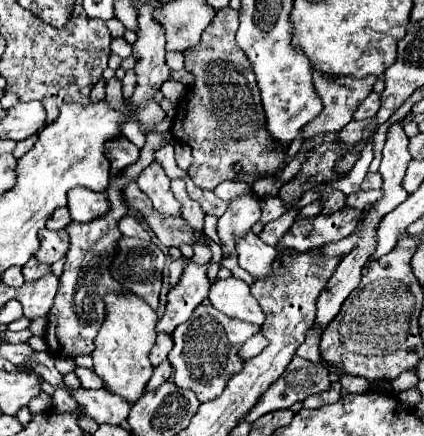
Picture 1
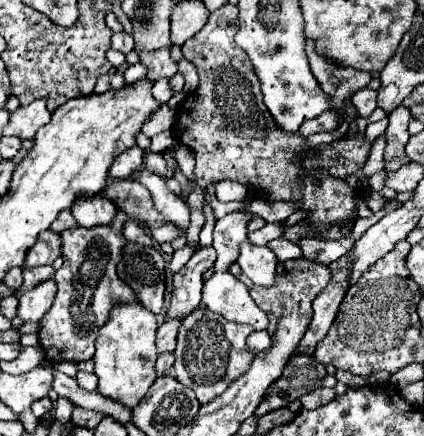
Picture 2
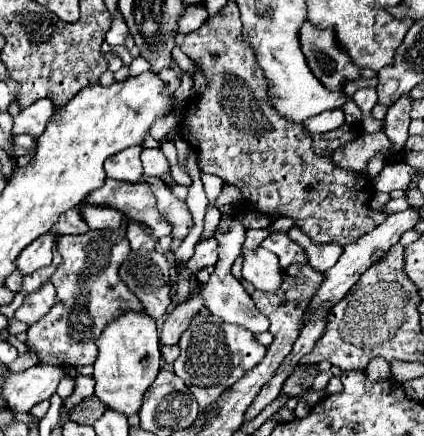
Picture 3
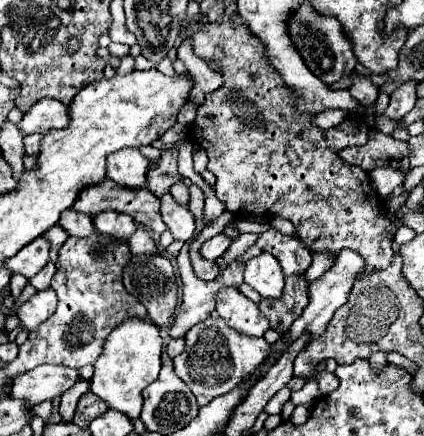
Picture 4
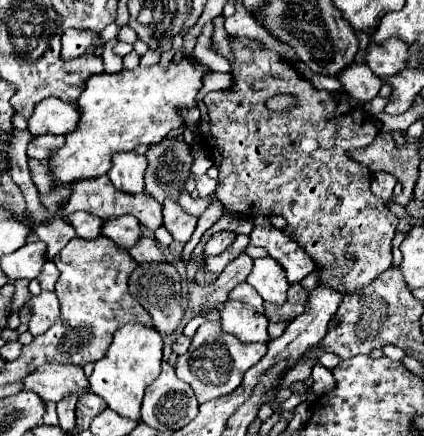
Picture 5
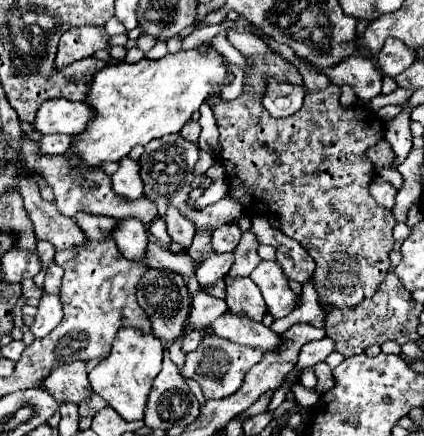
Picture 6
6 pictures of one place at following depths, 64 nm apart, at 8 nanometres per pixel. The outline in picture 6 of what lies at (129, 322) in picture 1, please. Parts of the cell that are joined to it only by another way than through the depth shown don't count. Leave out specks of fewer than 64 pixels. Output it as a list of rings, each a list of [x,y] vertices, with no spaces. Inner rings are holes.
[[[122,328],[114,338],[110,354],[88,374],[92,390],[100,394],[124,420],[142,420],[152,380],[162,368],[162,352],[162,342],[152,332],[144,334],[136,328]]]

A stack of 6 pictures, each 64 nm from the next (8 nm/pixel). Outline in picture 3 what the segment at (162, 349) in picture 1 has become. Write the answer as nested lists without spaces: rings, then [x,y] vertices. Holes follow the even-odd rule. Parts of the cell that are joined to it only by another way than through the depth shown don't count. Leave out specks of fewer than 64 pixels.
[[[202,284],[198,286],[198,292],[194,298],[190,298],[188,302],[184,302],[182,306],[174,308],[174,312],[168,314],[168,318],[162,324],[162,332],[160,332],[160,344],[162,346],[176,344],[180,340],[180,332],[184,332],[184,328],[188,326],[188,320],[192,320],[194,312],[204,306],[200,290],[202,290]]]

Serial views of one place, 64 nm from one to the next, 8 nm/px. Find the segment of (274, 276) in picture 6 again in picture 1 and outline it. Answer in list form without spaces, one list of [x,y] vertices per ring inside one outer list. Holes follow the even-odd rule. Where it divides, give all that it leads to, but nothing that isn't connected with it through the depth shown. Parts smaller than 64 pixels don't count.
[[[252,230],[236,240],[238,264],[248,270],[254,278],[264,278],[272,270],[272,260],[276,260],[276,248],[264,244]]]

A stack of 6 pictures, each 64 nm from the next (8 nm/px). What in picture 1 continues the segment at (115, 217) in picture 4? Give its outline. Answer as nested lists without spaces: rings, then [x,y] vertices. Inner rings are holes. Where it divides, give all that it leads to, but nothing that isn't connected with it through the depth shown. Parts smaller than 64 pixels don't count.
[[[72,188],[68,190],[68,206],[74,222],[88,222],[100,216],[100,212],[108,210],[108,200],[102,192],[92,192],[88,188]]]

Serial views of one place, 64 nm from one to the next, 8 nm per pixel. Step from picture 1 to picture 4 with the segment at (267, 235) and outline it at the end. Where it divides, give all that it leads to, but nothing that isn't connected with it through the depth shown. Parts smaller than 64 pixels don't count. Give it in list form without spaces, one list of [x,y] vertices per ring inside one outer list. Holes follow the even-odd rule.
[[[242,234],[242,236],[238,236],[232,244],[230,244],[230,248],[226,250],[226,254],[216,262],[218,266],[220,264],[228,264],[228,262],[234,262],[234,258],[238,258],[238,256],[242,256],[254,242],[258,240],[258,234]]]

